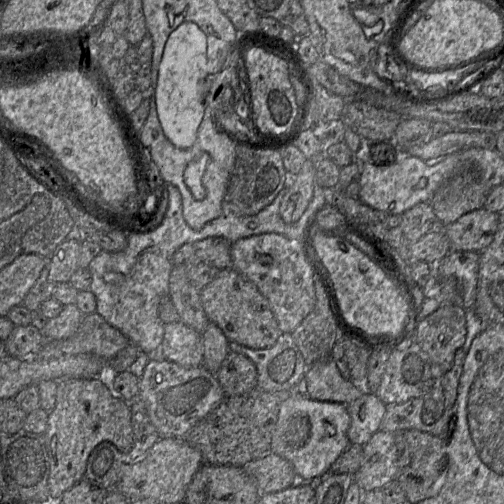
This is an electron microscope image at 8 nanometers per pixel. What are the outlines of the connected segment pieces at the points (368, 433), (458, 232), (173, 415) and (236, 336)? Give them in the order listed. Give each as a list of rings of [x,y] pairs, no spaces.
[[[370,391],[347,405],[351,423],[347,431],[350,445],[366,444],[381,429],[386,405]]]
[[[481,208],[442,228],[452,243],[452,250],[482,252],[493,242],[498,224],[499,213]]]
[[[160,355],[152,356],[139,379],[138,396],[145,403],[160,438],[183,438],[223,400],[224,392],[215,375],[204,366],[182,367]]]
[[[233,268],[220,270],[200,291],[200,301],[210,323],[220,328],[230,342],[265,349],[273,346],[282,334],[268,300],[253,282]]]

